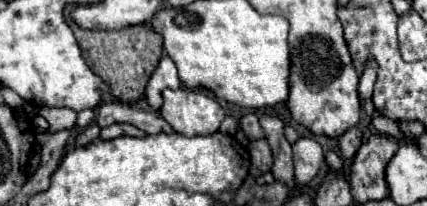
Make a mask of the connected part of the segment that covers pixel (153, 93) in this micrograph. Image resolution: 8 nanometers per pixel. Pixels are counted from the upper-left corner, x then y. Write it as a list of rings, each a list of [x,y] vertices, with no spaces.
[[[162,54],[156,70],[152,72],[152,78],[146,84],[144,100],[150,104],[150,108],[160,110],[164,88],[180,88],[180,78],[178,78],[176,66],[174,66],[174,62],[170,60],[168,54]]]

